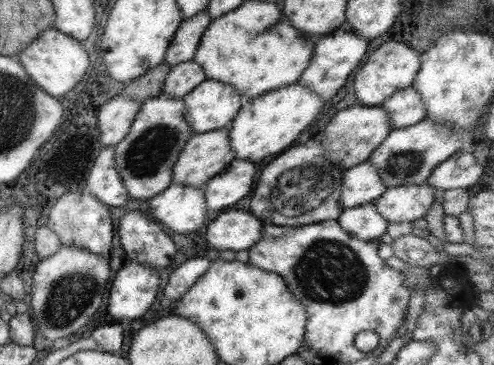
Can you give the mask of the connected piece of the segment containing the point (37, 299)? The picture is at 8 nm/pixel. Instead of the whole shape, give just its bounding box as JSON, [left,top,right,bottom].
[27,246,109,339]

